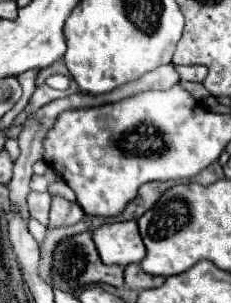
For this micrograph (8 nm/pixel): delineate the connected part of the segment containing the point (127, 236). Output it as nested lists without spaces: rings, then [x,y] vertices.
[[[111,222],[93,232],[95,246],[105,264],[139,264],[145,258],[145,244],[139,236],[137,222]]]

